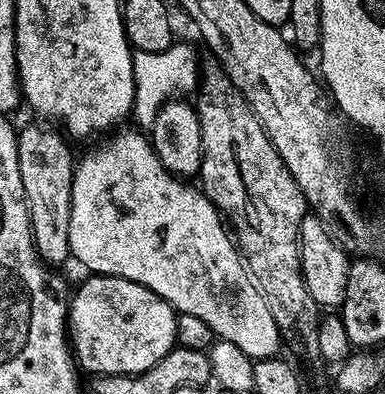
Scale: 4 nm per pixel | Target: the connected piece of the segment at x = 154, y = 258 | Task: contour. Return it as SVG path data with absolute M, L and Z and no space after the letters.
M127 128L112 132L103 139L108 141L88 151L87 161L76 164L69 215L71 257L79 260L88 274L124 277L149 287L149 291L170 303L176 314L188 313L203 319L218 340L241 347L249 358L276 356L279 345L281 349L279 328L263 292L240 260L239 246L219 210L194 184L191 186L163 166L150 140L144 134L142 137L138 128Z

